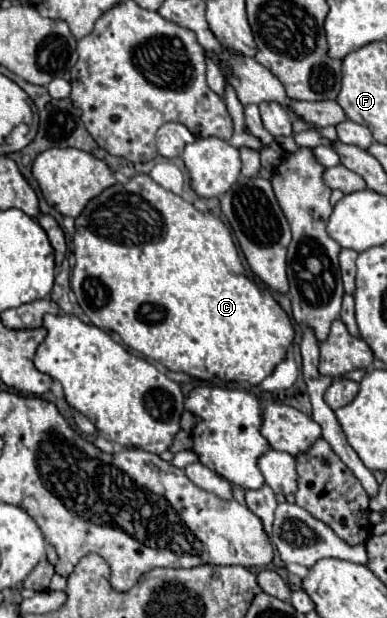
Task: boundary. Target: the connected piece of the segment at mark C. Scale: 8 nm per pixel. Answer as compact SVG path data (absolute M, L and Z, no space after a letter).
M133 175L129 183L115 183L101 191L101 195L93 197L83 213L75 219L75 237L73 237L73 255L75 255L75 267L71 275L71 289L77 297L79 307L83 313L91 319L91 323L99 329L109 329L121 335L127 347L143 353L145 357L159 361L163 367L171 371L183 371L195 379L201 381L247 381L251 385L259 385L267 375L273 373L277 363L285 359L287 347L293 343L293 325L287 317L287 313L279 307L279 303L271 297L271 293L261 293L261 289L255 285L249 273L245 273L245 267L241 265L239 253L235 249L235 243L231 239L229 229L223 225L223 221L211 213L197 211L191 203L183 201L179 195L165 191L161 185L157 185L149 175Z

